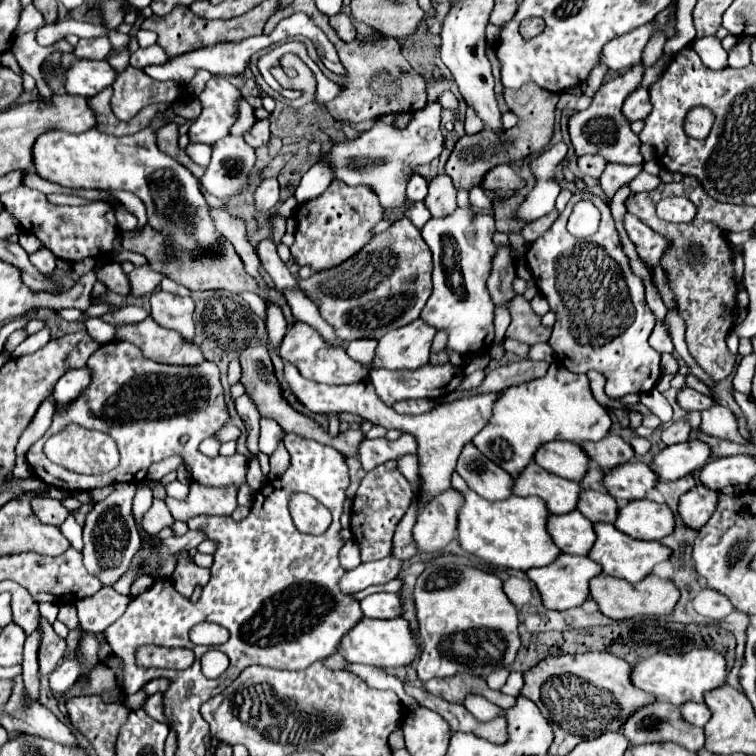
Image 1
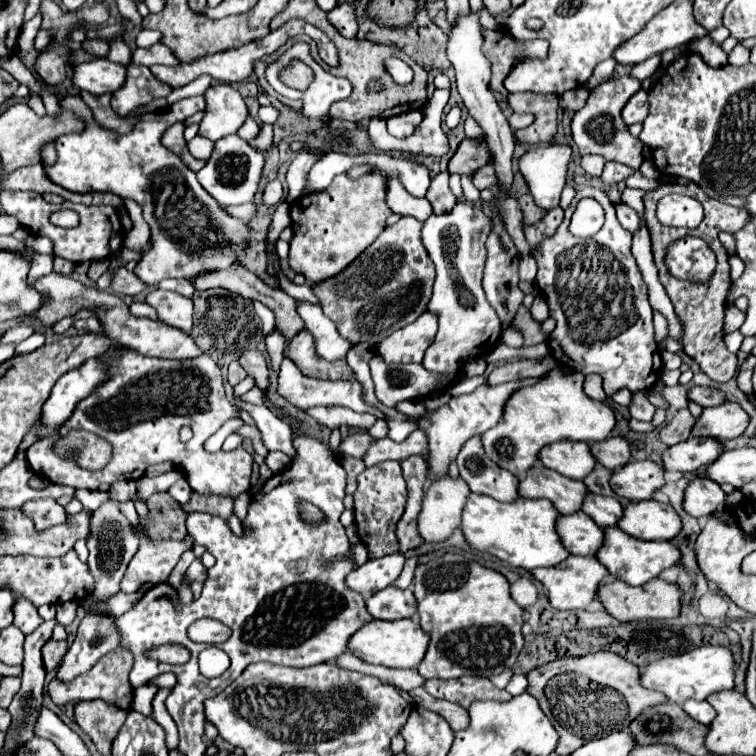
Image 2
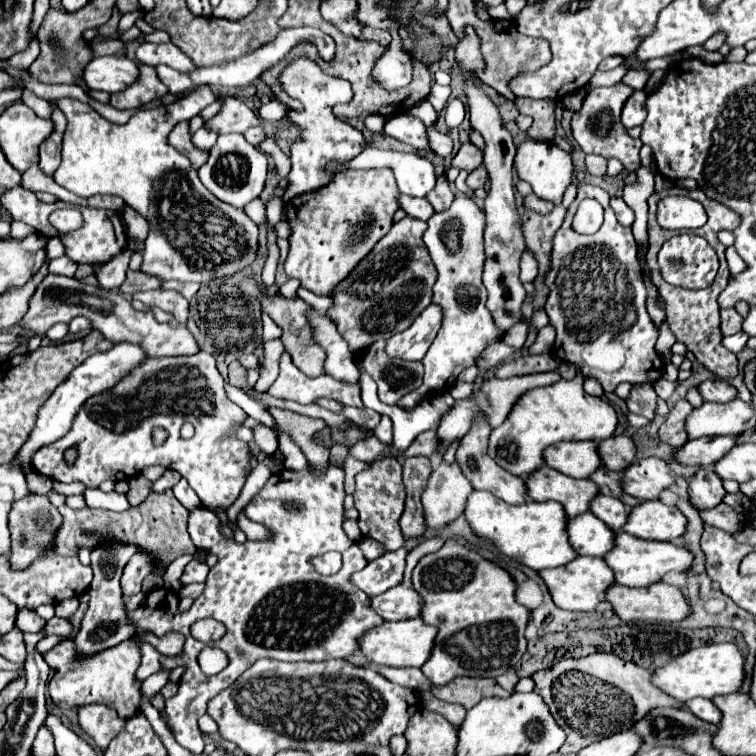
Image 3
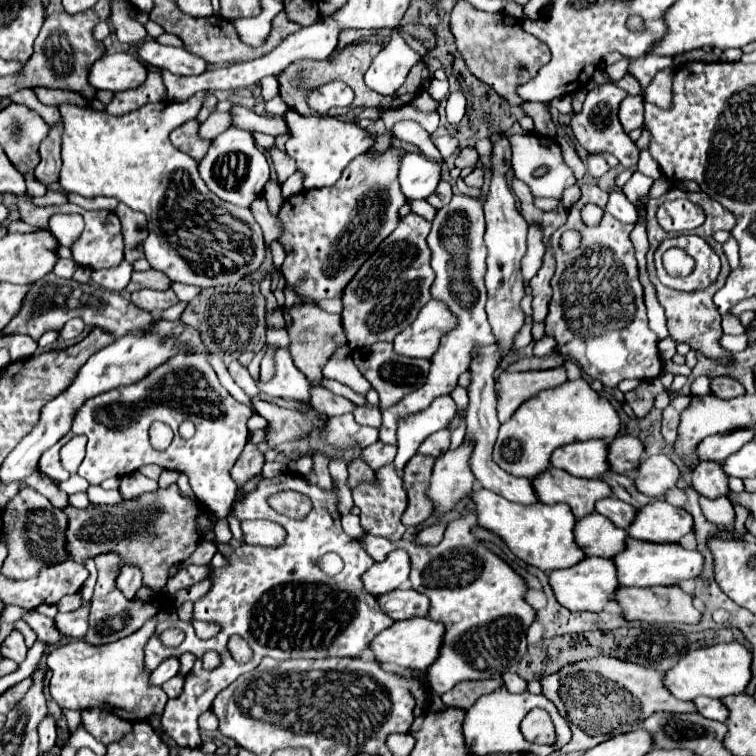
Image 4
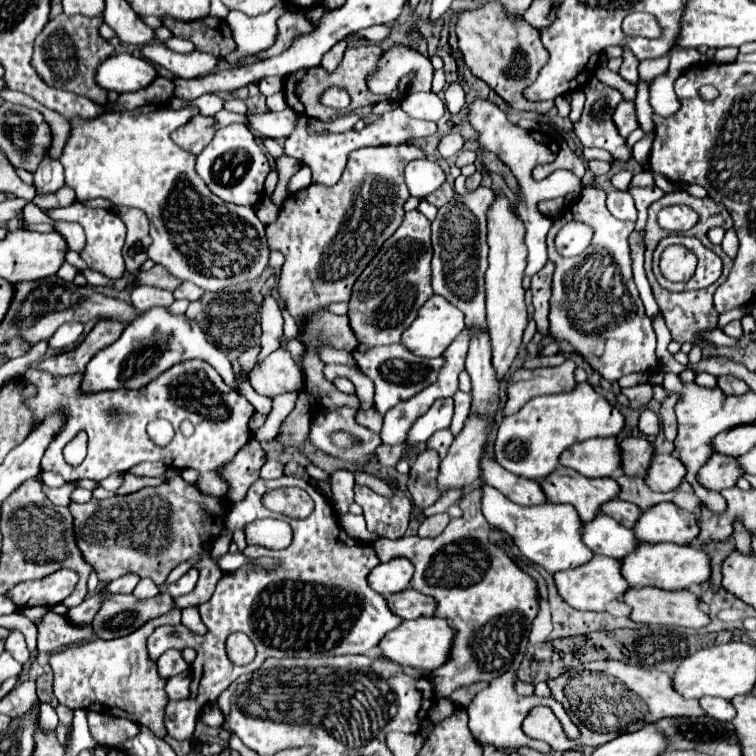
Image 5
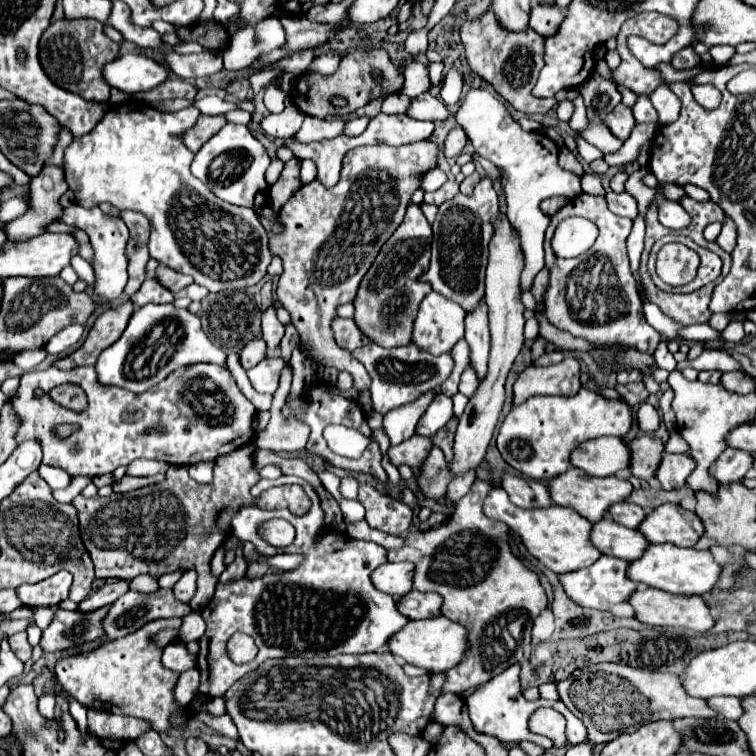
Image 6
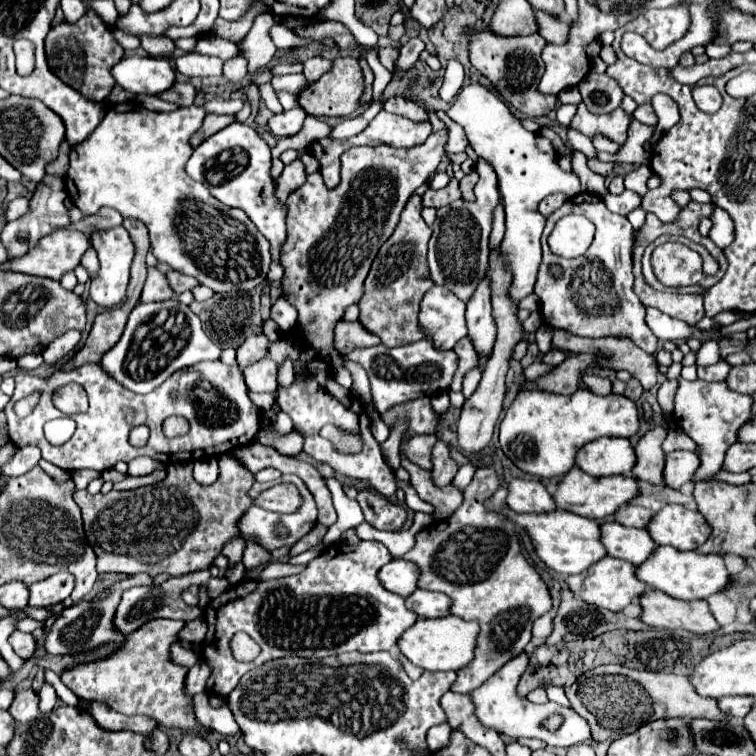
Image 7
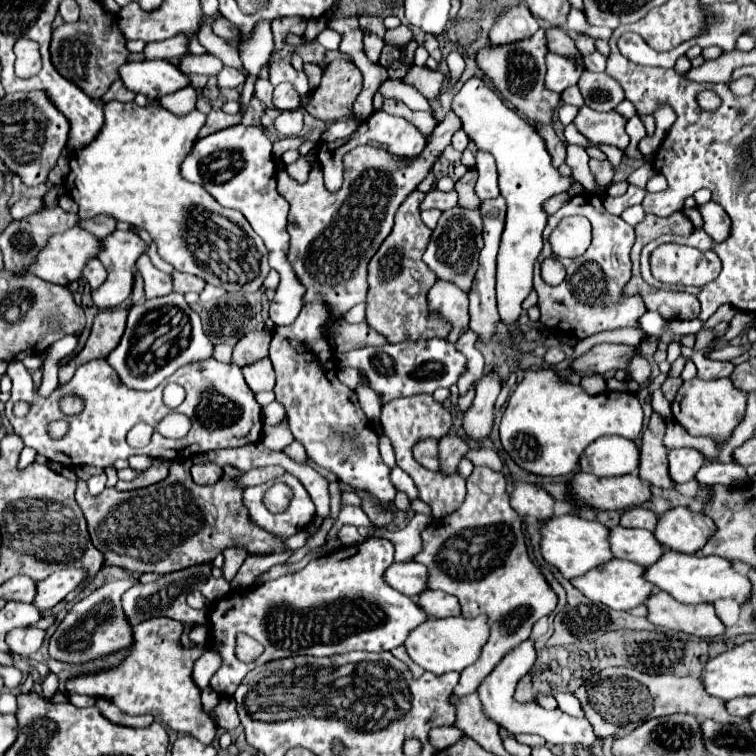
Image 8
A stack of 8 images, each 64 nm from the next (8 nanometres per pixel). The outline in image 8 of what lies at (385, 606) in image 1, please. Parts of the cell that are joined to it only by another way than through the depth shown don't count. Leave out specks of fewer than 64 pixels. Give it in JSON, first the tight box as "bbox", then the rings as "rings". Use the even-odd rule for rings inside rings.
{"bbox":[414,590,458,618],"rings":[[[424,590],[414,598],[414,602],[430,616],[430,618],[448,618],[458,616],[458,600],[442,590]]]}

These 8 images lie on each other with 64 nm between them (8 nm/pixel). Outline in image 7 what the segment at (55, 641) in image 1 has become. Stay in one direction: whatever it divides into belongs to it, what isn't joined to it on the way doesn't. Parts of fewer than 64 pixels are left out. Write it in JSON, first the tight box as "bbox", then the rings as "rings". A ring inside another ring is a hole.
{"bbox":[60,620,202,730],"rings":[[[152,620],[144,624],[142,628],[138,628],[136,632],[128,634],[122,646],[114,654],[100,658],[100,660],[92,660],[92,662],[84,662],[84,664],[66,668],[60,674],[60,678],[84,702],[104,702],[108,708],[120,714],[144,714],[144,716],[154,718],[158,726],[162,728],[182,728],[182,730],[202,728],[194,718],[192,700],[184,696],[184,676],[188,670],[168,660],[170,644],[176,640],[176,634],[180,632],[180,628],[182,628],[180,620]]]}

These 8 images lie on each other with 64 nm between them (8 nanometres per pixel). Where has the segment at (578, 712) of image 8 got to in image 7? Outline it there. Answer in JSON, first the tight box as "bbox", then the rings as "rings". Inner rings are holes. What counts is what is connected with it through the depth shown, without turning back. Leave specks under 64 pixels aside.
{"bbox":[546,686,568,706],"rings":[[[546,686],[546,694],[548,694],[548,700],[560,704],[560,706],[568,706],[568,698],[564,696],[564,690],[558,688],[558,686]]]}

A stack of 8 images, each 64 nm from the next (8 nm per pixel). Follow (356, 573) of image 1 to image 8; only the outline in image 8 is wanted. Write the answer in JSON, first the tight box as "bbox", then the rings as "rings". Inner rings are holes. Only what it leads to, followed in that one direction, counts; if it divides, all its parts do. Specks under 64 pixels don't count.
{"bbox":[384,562,426,598],"rings":[[[394,562],[384,572],[384,580],[394,590],[412,598],[424,590],[426,572],[418,562]]]}

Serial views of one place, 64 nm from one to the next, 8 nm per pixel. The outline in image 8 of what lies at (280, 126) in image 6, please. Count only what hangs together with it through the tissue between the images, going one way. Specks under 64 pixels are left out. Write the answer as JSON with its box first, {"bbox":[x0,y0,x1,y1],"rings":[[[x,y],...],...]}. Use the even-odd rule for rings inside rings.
{"bbox":[274,112,304,136],"rings":[[[282,112],[274,120],[274,128],[282,136],[298,136],[302,132],[302,124],[304,124],[302,112]]]}

